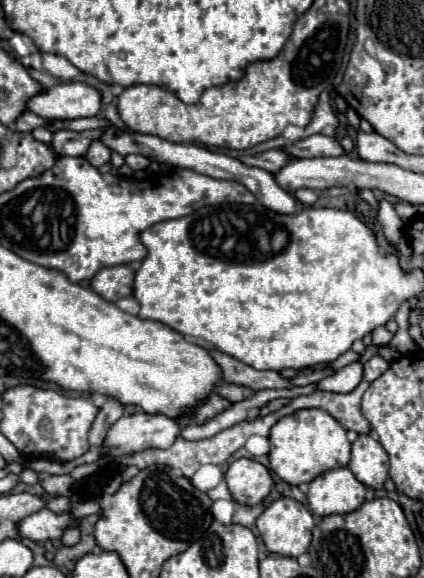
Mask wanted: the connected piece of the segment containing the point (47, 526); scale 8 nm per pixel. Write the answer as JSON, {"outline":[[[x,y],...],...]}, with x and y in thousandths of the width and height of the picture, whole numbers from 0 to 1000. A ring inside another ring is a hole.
{"outline":[[[97,881],[92,888],[59,894],[40,908],[40,915],[50,929],[64,929],[73,936],[111,936],[111,933],[139,933],[163,905],[167,905],[167,888],[130,891],[116,881]]]}

